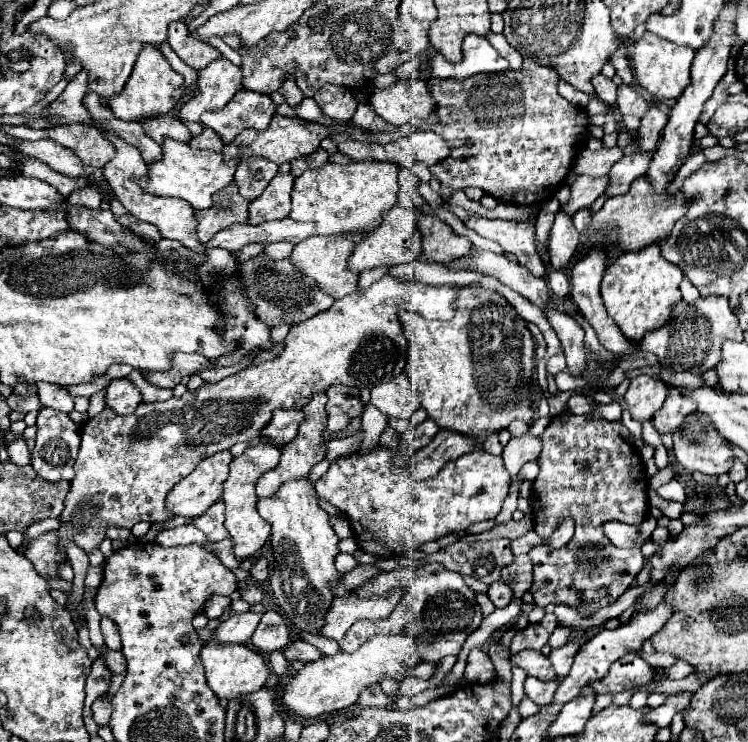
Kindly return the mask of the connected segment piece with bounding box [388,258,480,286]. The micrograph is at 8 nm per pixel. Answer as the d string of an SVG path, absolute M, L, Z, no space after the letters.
M414 260L410 264L402 264L392 268L388 274L400 278L400 280L418 280L424 284L476 284L480 280L478 272L470 270L454 270L454 268L442 268L438 264L426 262L426 260Z

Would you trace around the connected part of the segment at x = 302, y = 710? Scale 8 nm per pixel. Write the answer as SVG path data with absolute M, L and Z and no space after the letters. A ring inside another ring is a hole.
M406 634L396 636L372 636L368 642L364 642L356 652L336 652L334 656L324 656L320 660L308 662L302 670L296 672L296 676L290 676L282 704L294 714L304 720L336 712L342 708L352 706L360 692L372 684L382 682L382 678L390 678L394 682L402 682L412 674L416 664L420 664L422 658L418 654L416 640Z

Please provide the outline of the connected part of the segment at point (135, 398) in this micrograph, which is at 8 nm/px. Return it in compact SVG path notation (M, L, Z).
M112 380L106 386L106 406L114 408L114 412L130 414L142 402L140 390L130 380Z

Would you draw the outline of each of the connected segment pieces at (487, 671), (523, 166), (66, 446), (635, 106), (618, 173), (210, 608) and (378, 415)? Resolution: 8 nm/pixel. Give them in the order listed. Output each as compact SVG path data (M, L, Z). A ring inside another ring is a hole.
M484 648L470 650L468 660L466 660L464 678L472 684L488 684L494 680L494 676L496 676L496 670L494 670L494 664L488 652Z
M524 62L522 70L506 70L506 76L510 80L518 80L518 88L522 88L522 108L486 108L486 96L478 92L474 96L474 80L472 80L472 114L464 116L464 80L456 78L430 78L430 92L436 100L436 110L432 116L420 122L422 130L432 130L448 140L450 144L450 156L444 164L434 166L432 176L440 180L440 184L446 184L452 192L476 186L482 188L486 194L494 196L500 202L508 204L534 204L544 202L546 198L556 194L556 188L562 186L564 178L570 174L572 160L580 148L580 138L588 130L588 116L582 108L572 106L568 100L564 100L558 94L558 82L560 76L554 68L538 66L534 62Z
M42 408L38 412L38 434L36 434L36 446L32 450L32 468L40 478L46 482L60 482L60 480L72 480L74 478L74 460L78 456L80 448L80 434L78 426L68 418L64 412L56 412L52 408Z
M622 84L618 88L618 108L620 108L622 114L634 114L636 118L642 118L646 114L646 110L648 110L648 104L632 88Z
M634 152L628 156L622 156L610 170L608 178L608 188L606 188L606 196L618 196L618 194L626 194L630 190L630 184L646 174L646 168L650 164L650 156L644 152Z
M212 596L208 602L206 602L206 610L204 614L214 620L214 618L220 618L224 614L224 608L230 604L230 598L228 596Z
M366 404L364 410L364 440L360 444L358 454L368 454L370 450L376 450L378 446L378 438L384 432L388 422L388 416L382 416L382 412L378 412L372 404Z

